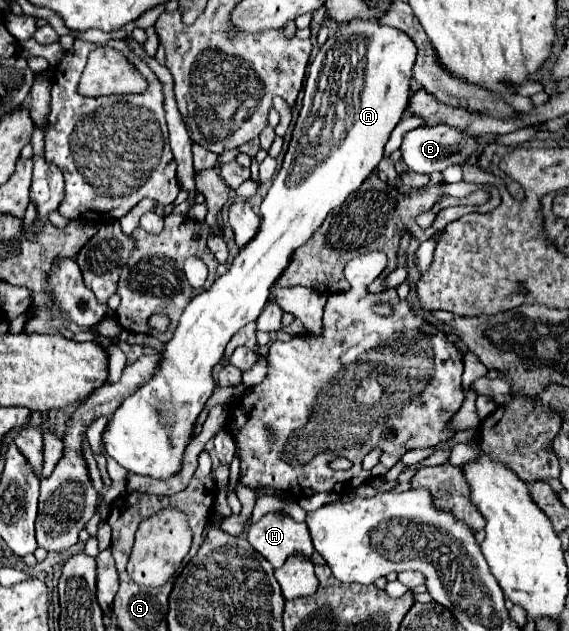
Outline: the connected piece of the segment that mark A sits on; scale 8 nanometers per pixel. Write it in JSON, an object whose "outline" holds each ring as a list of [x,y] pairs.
{"outline":[[[354,19],[352,23],[338,25],[336,33],[330,35],[328,41],[318,49],[308,71],[304,105],[296,121],[282,169],[260,205],[260,231],[244,249],[240,249],[232,267],[222,277],[218,277],[208,291],[196,295],[192,303],[188,303],[178,327],[174,329],[174,337],[160,351],[154,377],[116,409],[106,431],[102,433],[108,455],[130,473],[162,481],[180,473],[182,455],[194,435],[196,419],[216,387],[212,371],[220,363],[228,341],[238,329],[260,317],[268,303],[268,289],[288,267],[292,253],[304,245],[320,227],[324,217],[336,205],[342,205],[346,197],[356,191],[362,181],[378,167],[384,155],[384,145],[408,105],[414,61],[416,45],[406,33],[368,19]]]}

